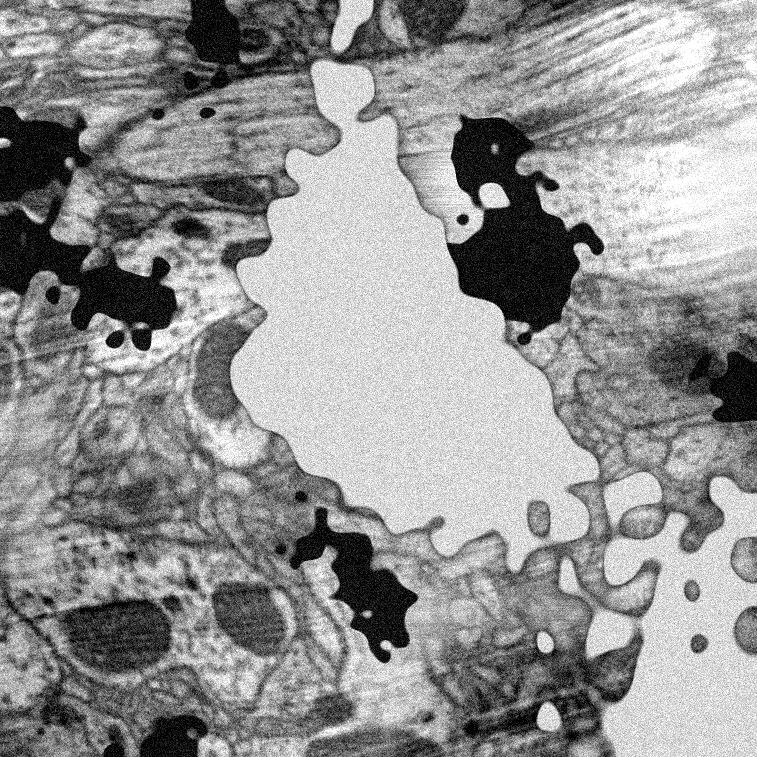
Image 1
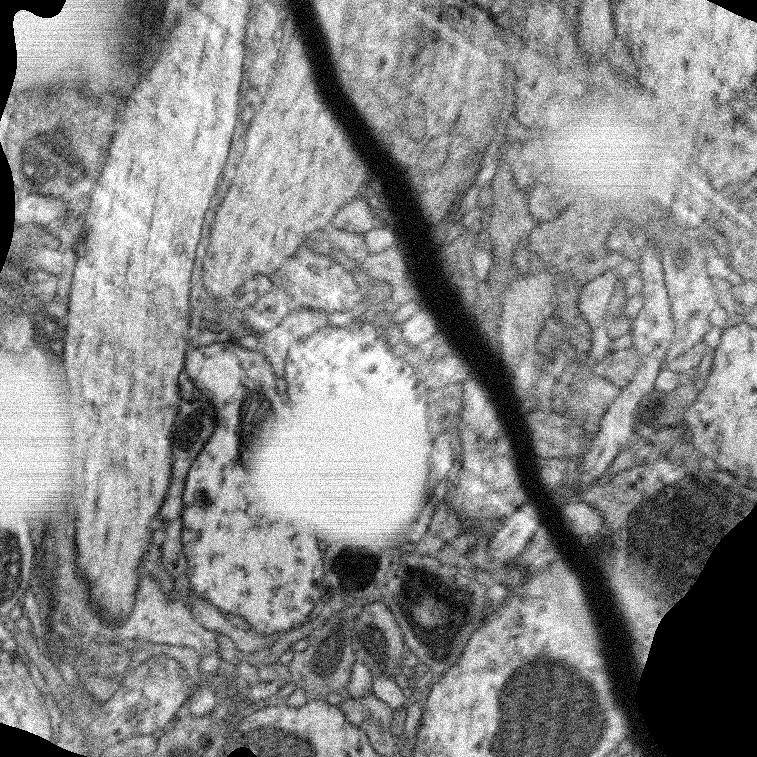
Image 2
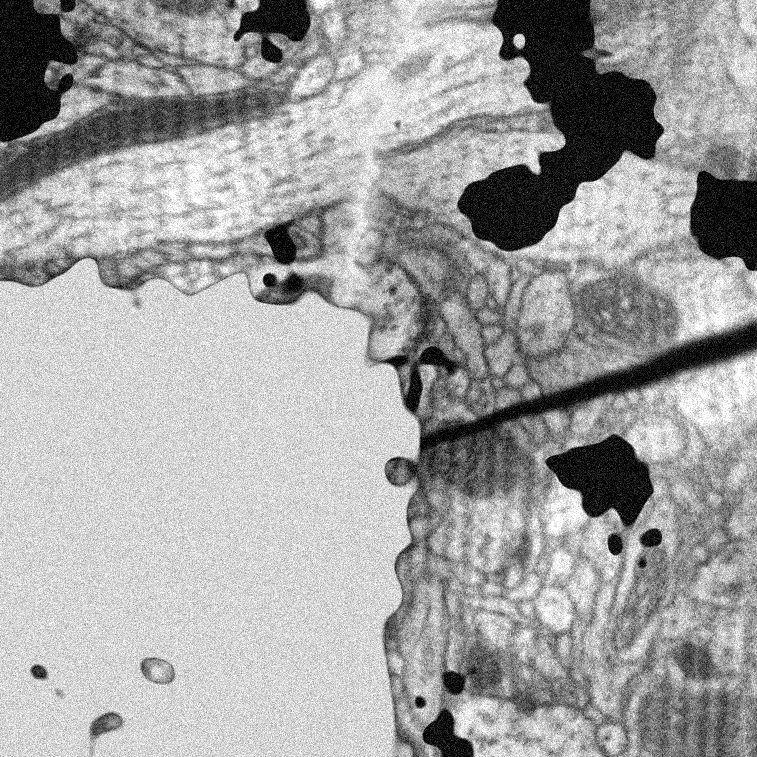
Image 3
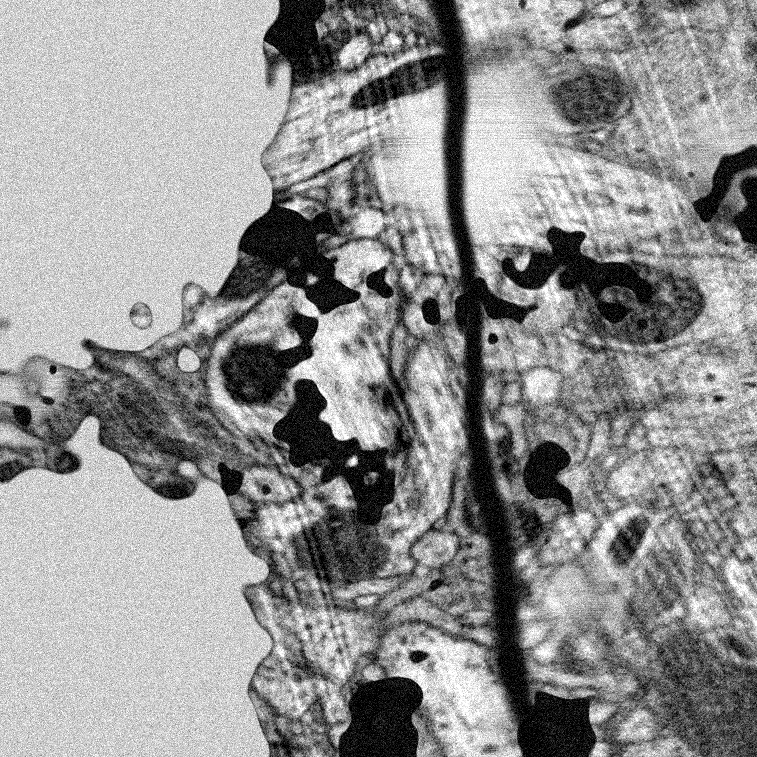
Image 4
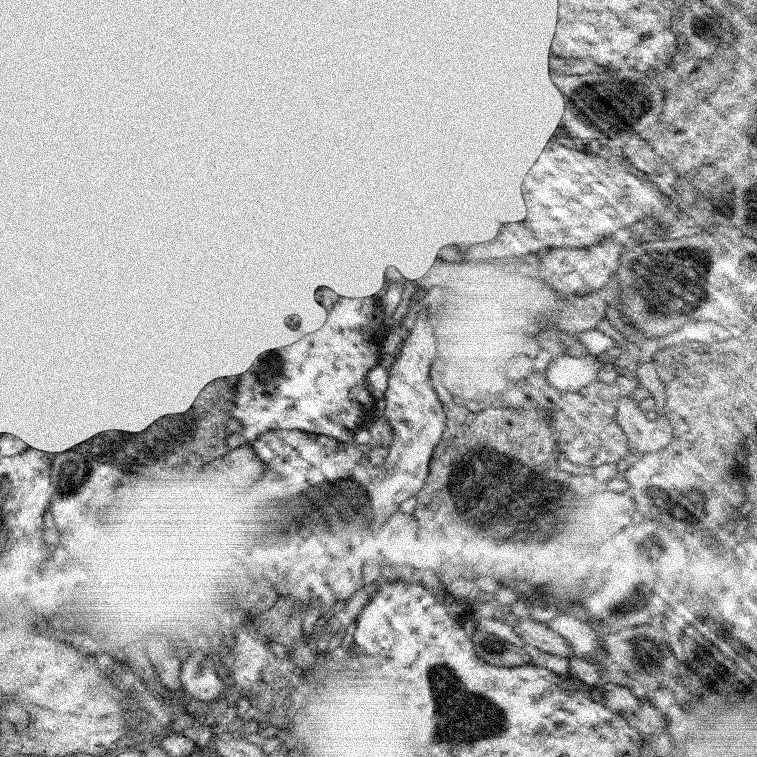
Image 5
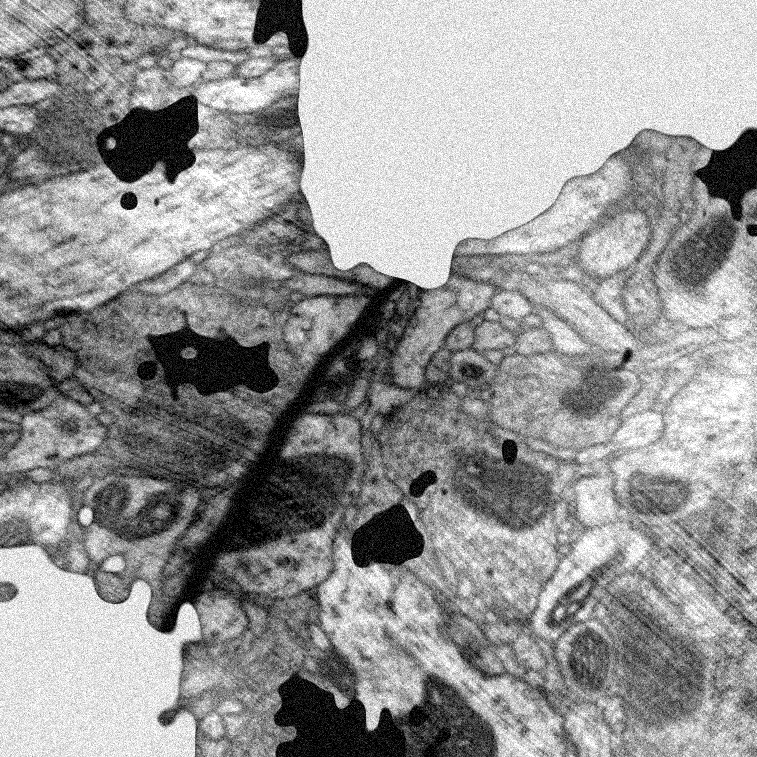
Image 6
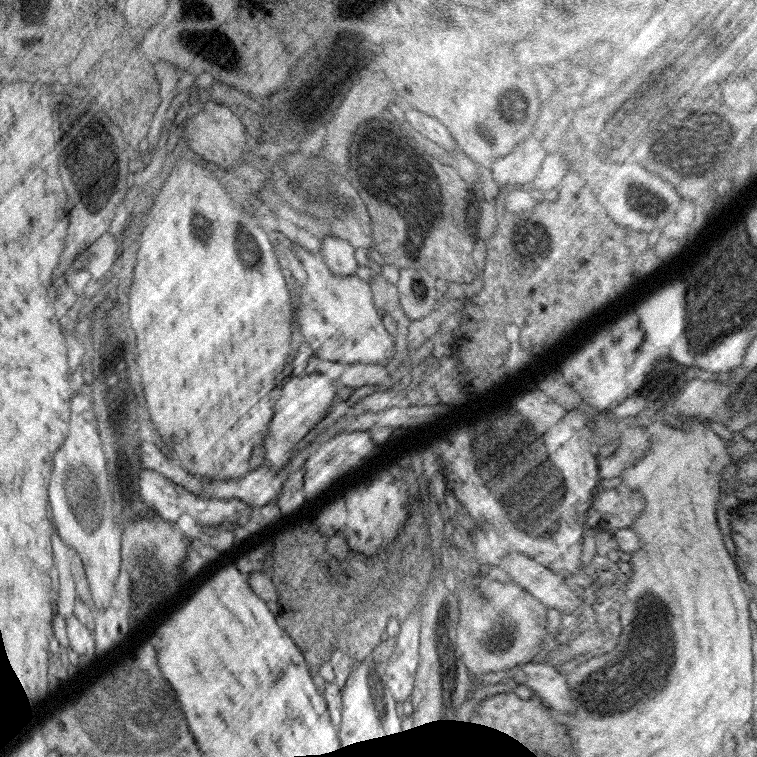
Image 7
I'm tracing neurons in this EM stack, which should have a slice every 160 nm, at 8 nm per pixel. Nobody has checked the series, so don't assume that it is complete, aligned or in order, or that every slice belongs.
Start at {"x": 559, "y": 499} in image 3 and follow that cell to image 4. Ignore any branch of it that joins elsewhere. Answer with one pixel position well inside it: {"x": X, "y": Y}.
{"x": 573, "y": 529}

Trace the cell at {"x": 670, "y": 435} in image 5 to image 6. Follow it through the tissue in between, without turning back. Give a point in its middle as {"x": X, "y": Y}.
{"x": 644, "y": 429}

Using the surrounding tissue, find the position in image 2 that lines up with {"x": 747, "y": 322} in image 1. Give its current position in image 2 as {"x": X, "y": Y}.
{"x": 418, "y": 1}

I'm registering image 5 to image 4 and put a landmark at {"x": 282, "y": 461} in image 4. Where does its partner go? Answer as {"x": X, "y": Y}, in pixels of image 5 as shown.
{"x": 268, "y": 438}

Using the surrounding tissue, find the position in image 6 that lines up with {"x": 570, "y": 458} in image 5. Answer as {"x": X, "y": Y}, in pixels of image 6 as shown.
{"x": 551, "y": 436}

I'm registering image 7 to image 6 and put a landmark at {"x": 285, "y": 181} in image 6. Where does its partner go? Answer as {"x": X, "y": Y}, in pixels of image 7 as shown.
{"x": 183, "y": 518}

